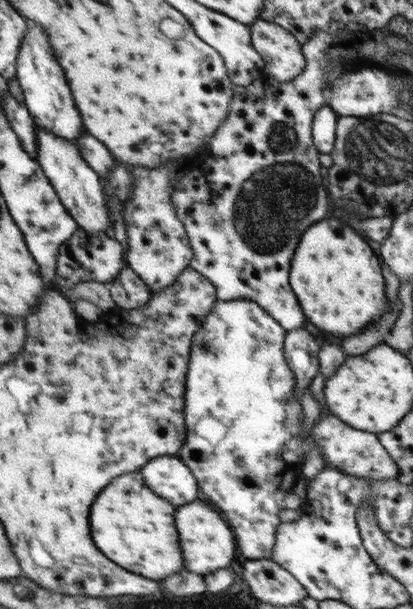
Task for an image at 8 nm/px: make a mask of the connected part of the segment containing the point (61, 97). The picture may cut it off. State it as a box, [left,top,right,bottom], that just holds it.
[18,18,86,144]

